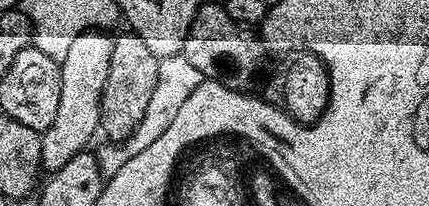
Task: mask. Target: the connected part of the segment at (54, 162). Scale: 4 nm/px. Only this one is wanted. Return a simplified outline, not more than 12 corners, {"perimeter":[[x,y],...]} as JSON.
{"perimeter":[[89,30],[61,62],[42,169],[64,168],[100,130],[113,37]]}

